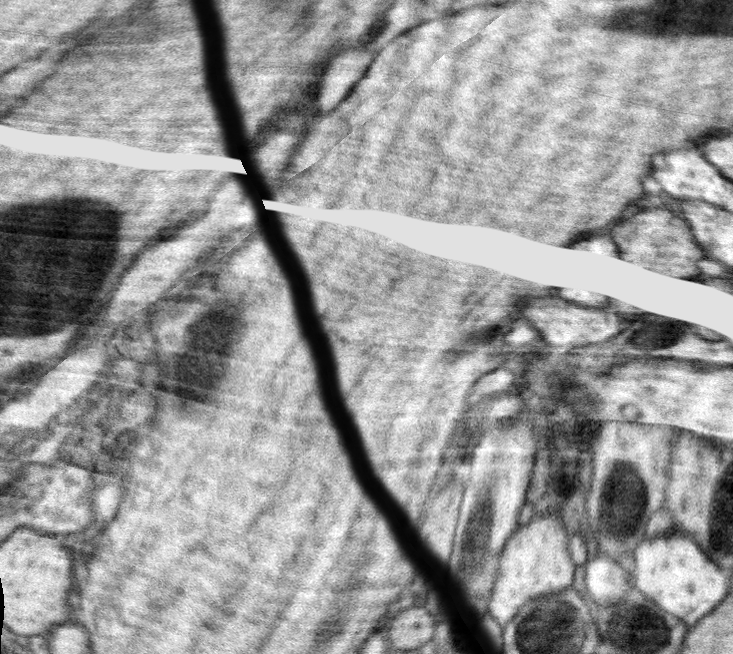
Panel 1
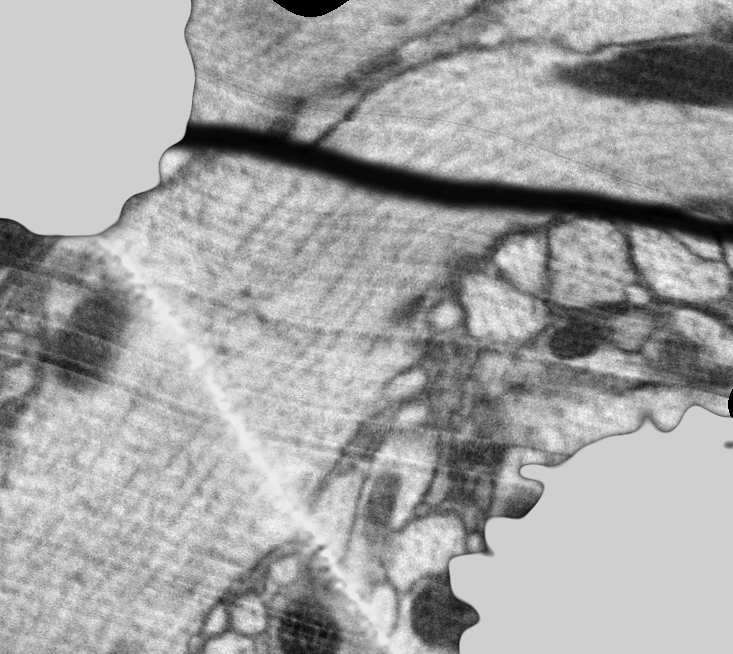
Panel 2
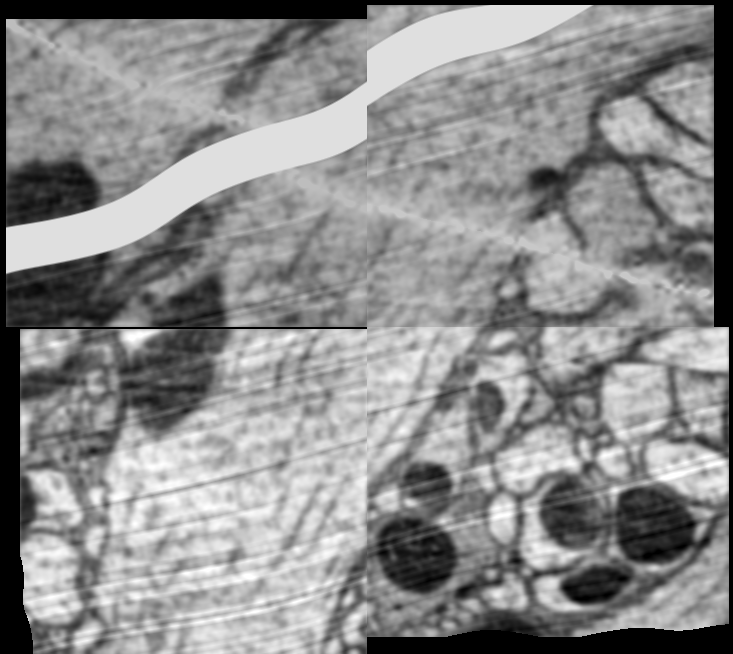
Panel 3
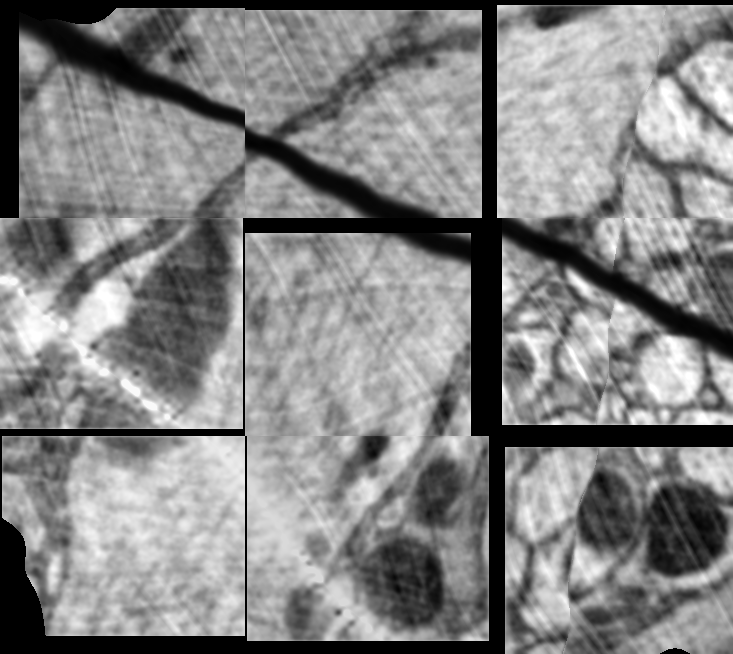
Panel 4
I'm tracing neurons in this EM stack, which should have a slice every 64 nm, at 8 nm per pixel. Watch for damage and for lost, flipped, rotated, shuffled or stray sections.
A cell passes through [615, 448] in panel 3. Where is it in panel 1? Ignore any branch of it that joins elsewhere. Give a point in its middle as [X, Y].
[607, 584]

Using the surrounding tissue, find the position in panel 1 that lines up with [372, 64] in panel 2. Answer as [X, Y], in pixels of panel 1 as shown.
[374, 28]

